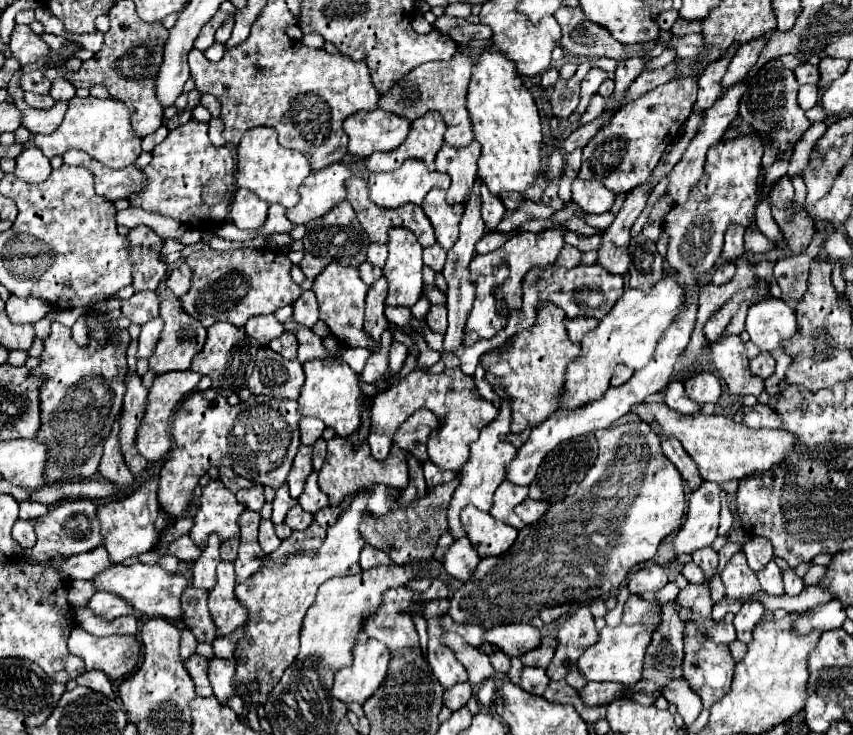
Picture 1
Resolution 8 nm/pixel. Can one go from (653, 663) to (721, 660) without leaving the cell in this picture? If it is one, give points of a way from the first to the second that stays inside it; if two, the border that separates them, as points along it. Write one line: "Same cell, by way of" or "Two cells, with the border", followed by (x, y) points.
Two cells, with the border (683, 679), (682, 666), (683, 659), (685, 658), (685, 651), (683, 651), (683, 637), (685, 632), (685, 623)

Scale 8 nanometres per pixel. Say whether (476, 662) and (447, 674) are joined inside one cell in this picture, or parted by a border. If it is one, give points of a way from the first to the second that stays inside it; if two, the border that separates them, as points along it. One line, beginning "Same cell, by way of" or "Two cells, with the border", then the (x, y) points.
Two cells, with the border (445, 631), (441, 641), (444, 643), (444, 646), (453, 650), (458, 662), (461, 662), (462, 666), (466, 669), (469, 681)

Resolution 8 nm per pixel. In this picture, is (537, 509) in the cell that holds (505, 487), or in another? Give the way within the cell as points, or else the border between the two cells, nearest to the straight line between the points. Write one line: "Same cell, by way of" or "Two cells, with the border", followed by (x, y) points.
Two cells, with the border (525, 525), (525, 522), (515, 513), (515, 507), (518, 506), (518, 504), (521, 504), (527, 497), (529, 497)

